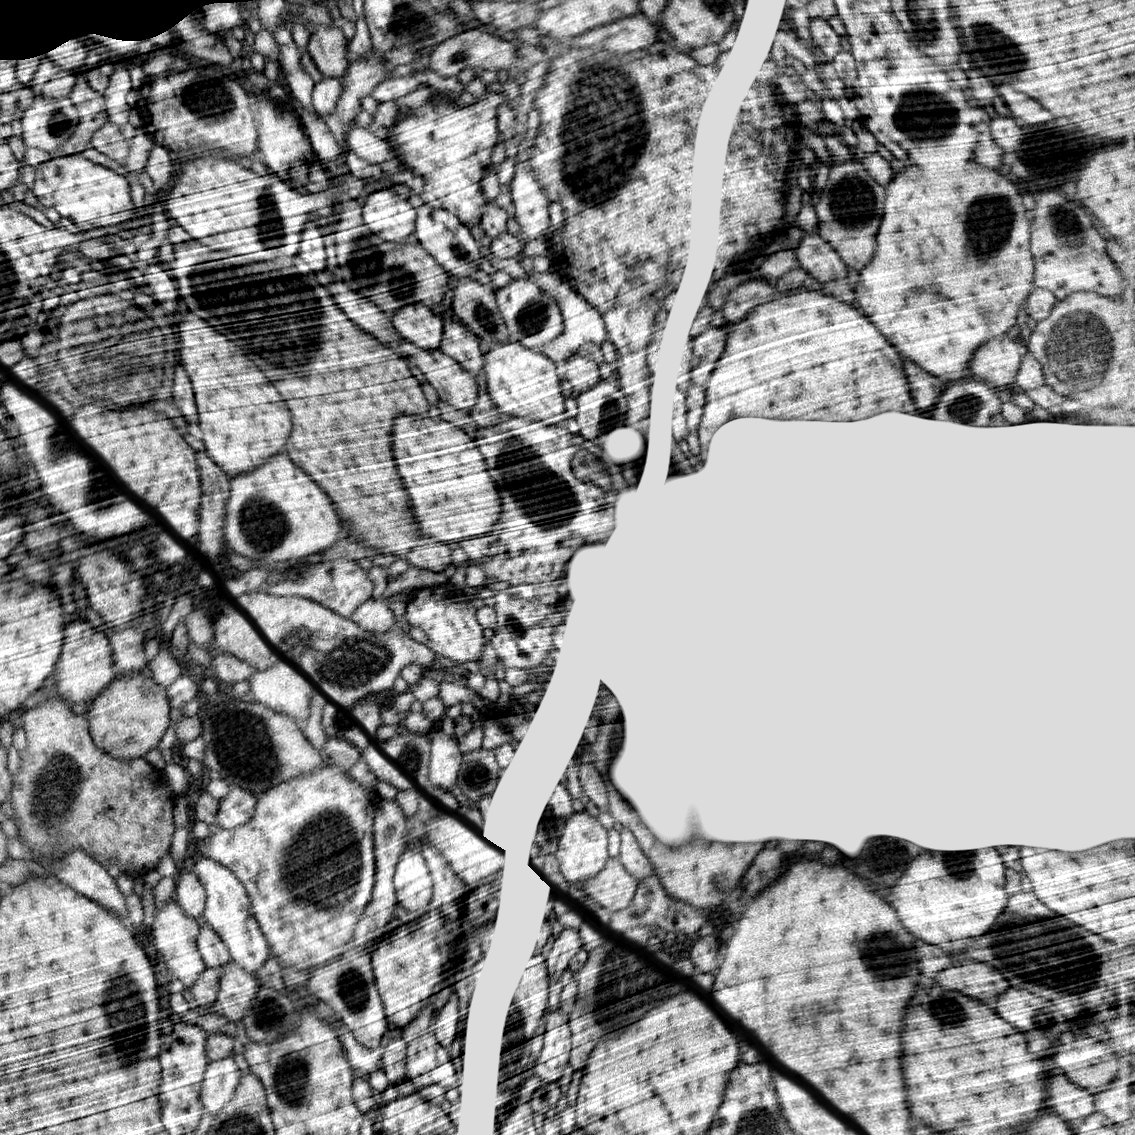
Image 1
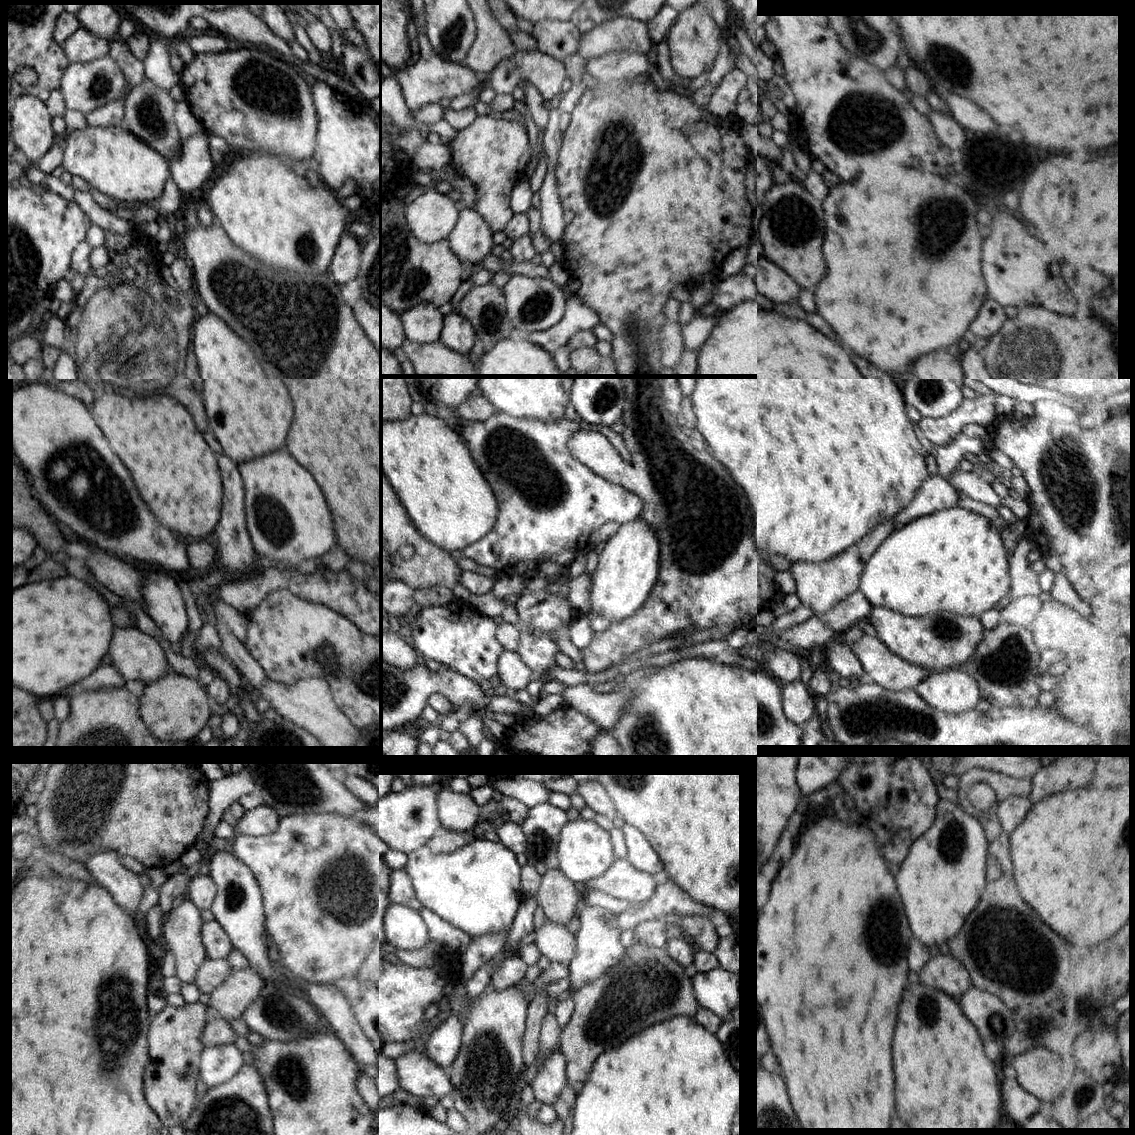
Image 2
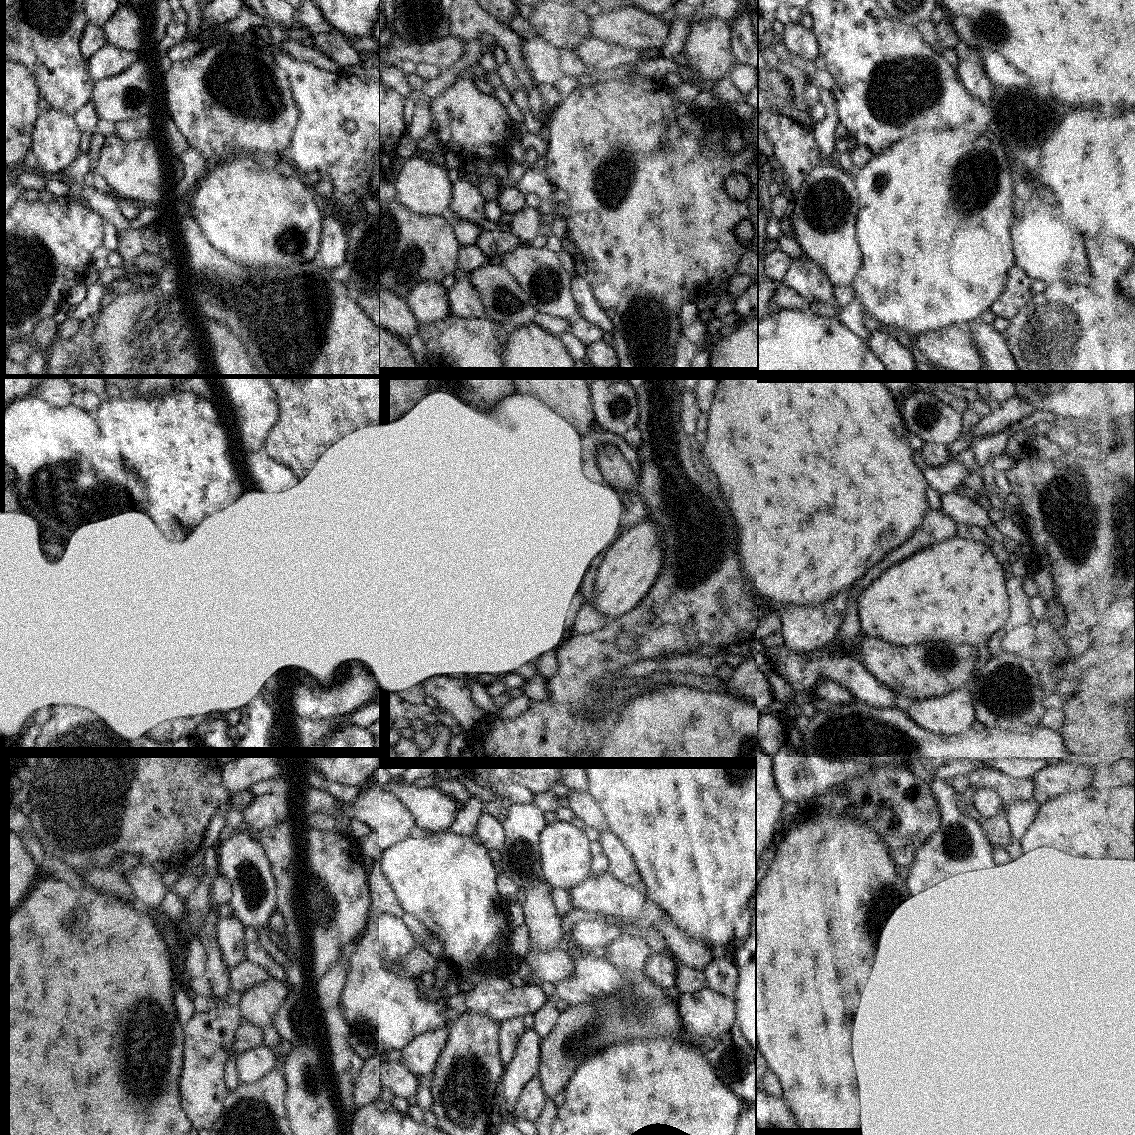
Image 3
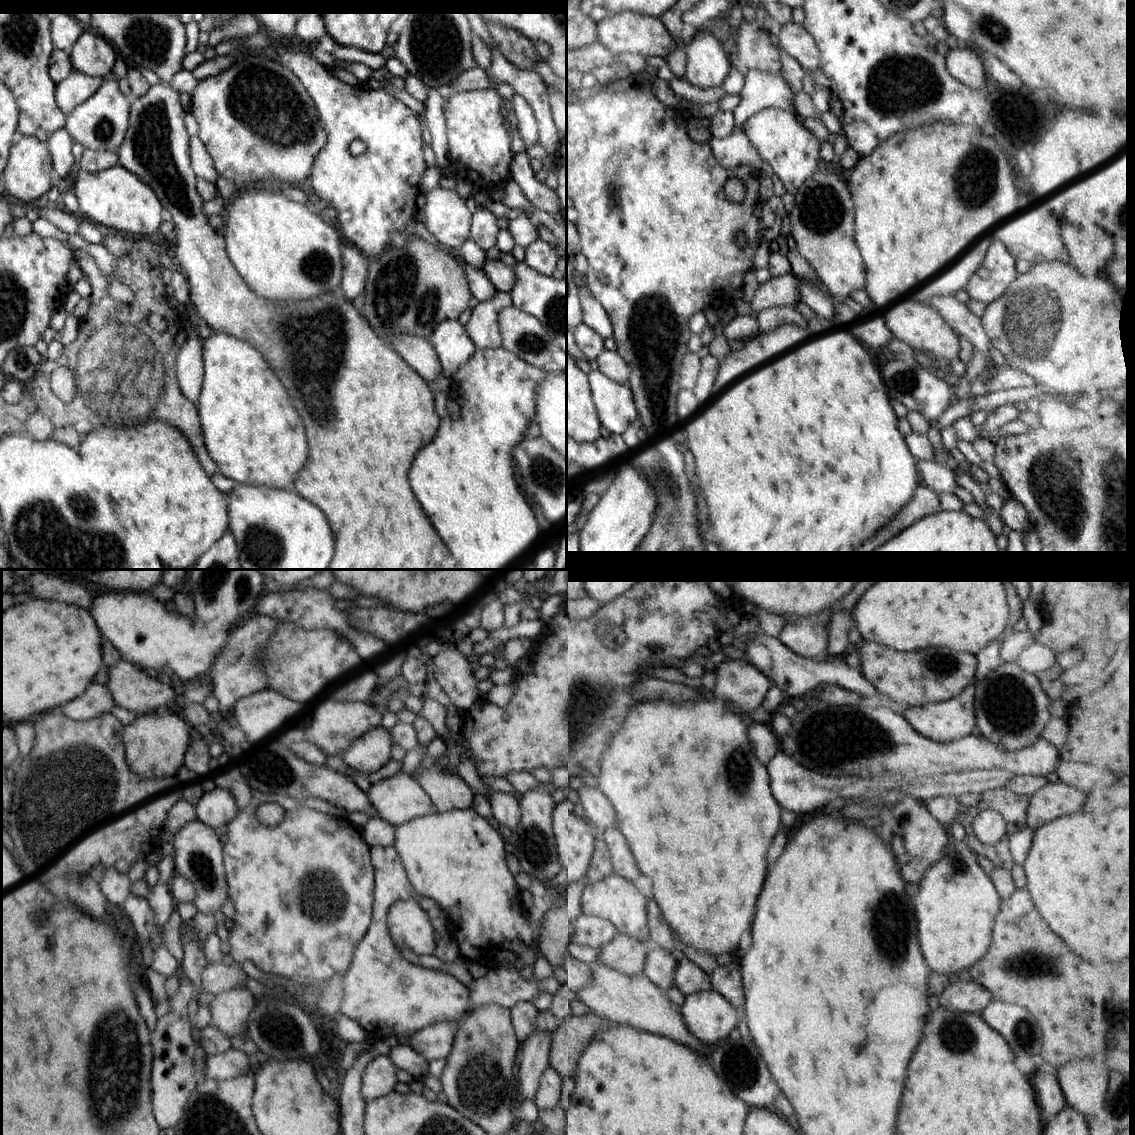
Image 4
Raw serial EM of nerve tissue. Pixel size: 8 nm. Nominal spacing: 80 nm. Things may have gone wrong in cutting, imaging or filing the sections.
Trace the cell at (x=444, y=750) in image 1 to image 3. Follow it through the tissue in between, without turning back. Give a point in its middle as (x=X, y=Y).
(x=435, y=813)

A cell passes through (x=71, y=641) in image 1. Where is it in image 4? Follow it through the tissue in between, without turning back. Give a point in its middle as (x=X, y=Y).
(x=135, y=691)

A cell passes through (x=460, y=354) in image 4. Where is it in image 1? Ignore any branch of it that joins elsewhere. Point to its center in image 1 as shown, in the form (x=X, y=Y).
(x=418, y=325)

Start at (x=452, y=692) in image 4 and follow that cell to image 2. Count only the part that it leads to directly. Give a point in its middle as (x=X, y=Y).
(x=371, y=685)

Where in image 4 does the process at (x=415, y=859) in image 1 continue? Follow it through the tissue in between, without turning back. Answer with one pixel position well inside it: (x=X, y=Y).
(x=408, y=924)

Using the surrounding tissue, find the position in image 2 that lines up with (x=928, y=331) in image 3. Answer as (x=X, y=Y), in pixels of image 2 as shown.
(x=901, y=348)

